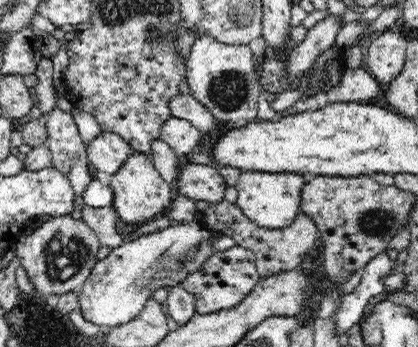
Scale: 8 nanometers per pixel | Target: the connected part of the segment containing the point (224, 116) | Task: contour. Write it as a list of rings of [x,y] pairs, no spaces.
[[[203,34],[195,40],[186,59],[186,81],[192,97],[205,105],[213,119],[235,122],[258,117],[258,99],[262,95],[260,75],[255,71],[259,60],[255,59],[249,44],[225,44],[213,36]]]

